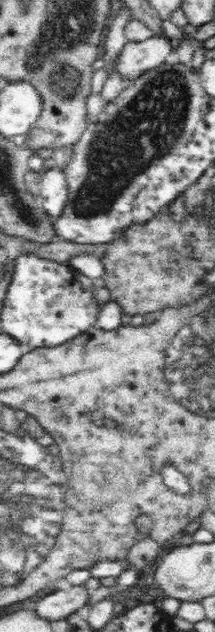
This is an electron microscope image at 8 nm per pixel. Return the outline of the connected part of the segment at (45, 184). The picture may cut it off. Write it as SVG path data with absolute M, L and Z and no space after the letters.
M48 164L47 171L37 175L39 192L43 207L48 214L58 218L68 202L69 190L65 172L52 164Z

